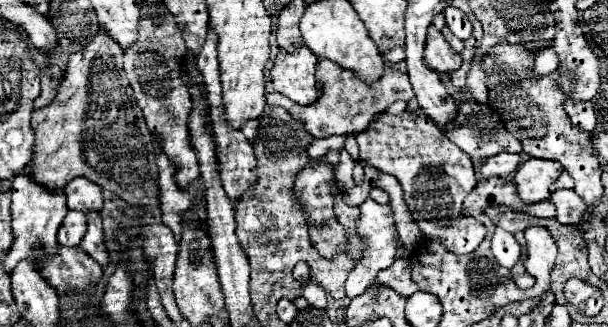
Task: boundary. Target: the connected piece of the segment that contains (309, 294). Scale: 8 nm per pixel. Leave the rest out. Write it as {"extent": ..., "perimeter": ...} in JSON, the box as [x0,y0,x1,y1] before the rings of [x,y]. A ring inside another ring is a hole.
{"extent":[302,279,326,309],"perimeter":[[[312,279],[302,285],[302,297],[304,297],[312,307],[318,307],[318,309],[324,309],[324,307],[326,307],[324,289],[322,289],[316,281],[312,281]]]}

